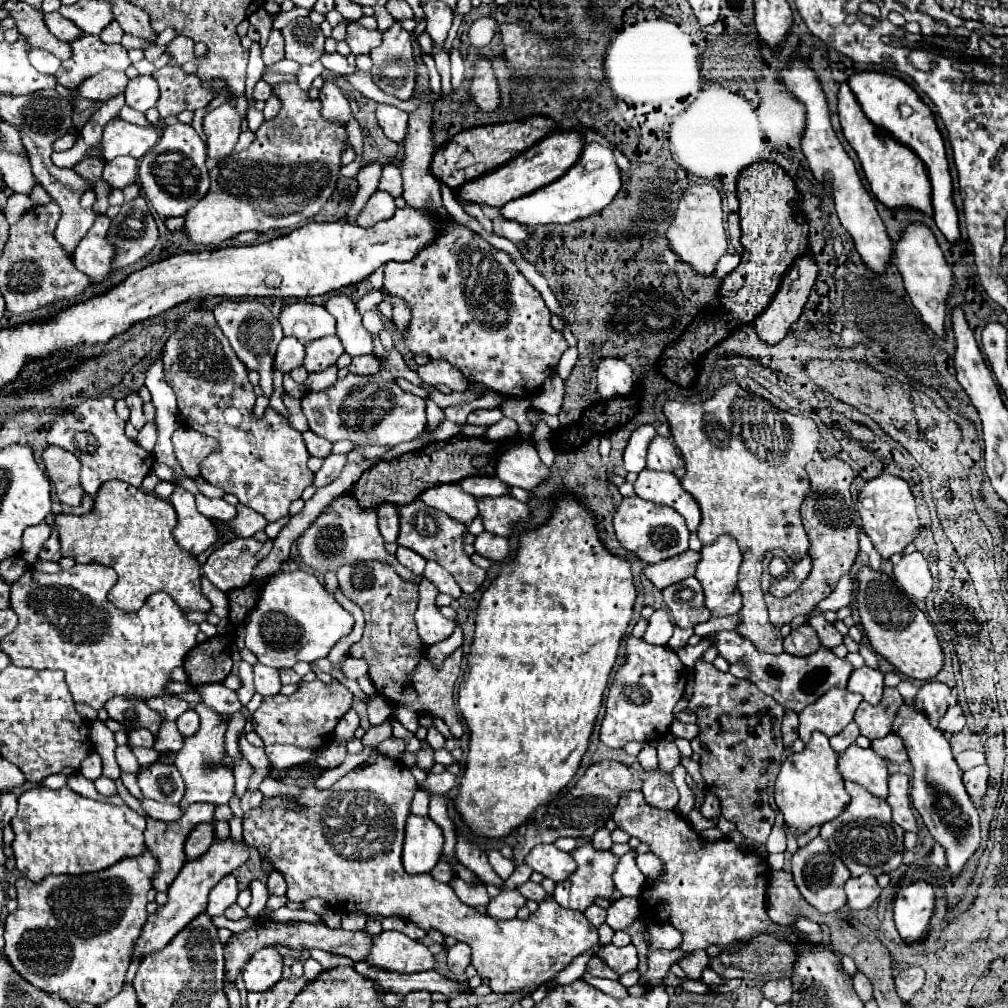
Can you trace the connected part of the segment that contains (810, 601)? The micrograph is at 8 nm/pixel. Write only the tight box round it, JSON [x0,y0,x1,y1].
[761,458,859,628]

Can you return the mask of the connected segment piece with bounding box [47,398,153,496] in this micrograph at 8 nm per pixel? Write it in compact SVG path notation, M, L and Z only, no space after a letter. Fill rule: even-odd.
M113 398L87 400L75 410L61 414L51 430L47 432L47 442L73 452L81 462L81 486L87 494L95 496L97 488L107 480L121 480L131 486L141 486L141 480L153 470L153 456L145 452L137 442L129 440L123 432L125 422L113 410Z

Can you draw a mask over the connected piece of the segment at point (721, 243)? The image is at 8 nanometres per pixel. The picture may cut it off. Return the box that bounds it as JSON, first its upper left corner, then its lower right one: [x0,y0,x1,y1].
[667,186,727,274]

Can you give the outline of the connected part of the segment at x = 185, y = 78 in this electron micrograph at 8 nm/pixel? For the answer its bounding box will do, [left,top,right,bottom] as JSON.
[153,66,223,120]

